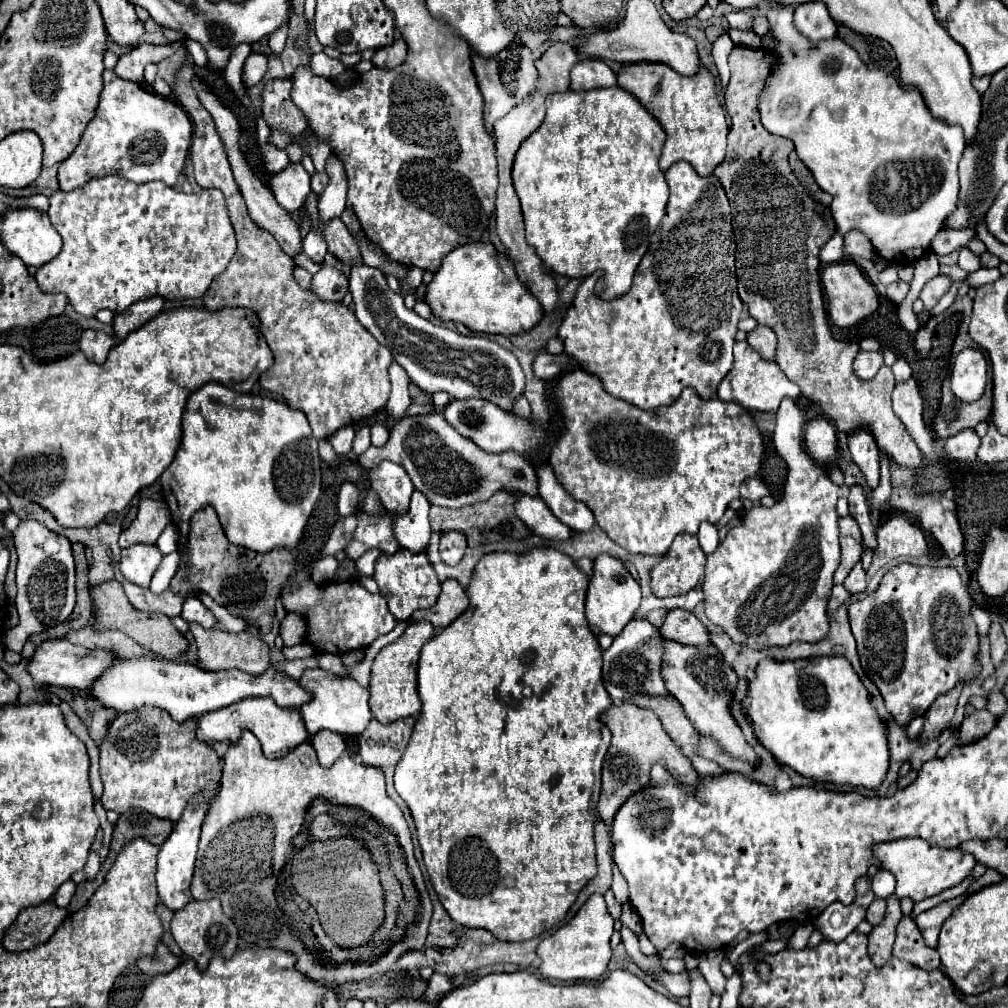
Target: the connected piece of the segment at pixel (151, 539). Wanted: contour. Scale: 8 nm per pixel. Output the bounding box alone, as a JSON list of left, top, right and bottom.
[119,498,173,548]

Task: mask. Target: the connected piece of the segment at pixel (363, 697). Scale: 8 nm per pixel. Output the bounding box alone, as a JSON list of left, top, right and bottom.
[301,670,371,736]

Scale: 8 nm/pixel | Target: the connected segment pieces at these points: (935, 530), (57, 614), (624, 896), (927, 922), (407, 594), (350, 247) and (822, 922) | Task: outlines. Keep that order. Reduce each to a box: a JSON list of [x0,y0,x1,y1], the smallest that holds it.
[[929,512,963,558],[3,520,75,652],[611,868,629,904],[915,896,967,948],[373,550,441,620],[323,218,363,266],[815,902,865,942]]

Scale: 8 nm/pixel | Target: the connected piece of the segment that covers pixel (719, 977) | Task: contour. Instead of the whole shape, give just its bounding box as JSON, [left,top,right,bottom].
[699,950,725,994]

